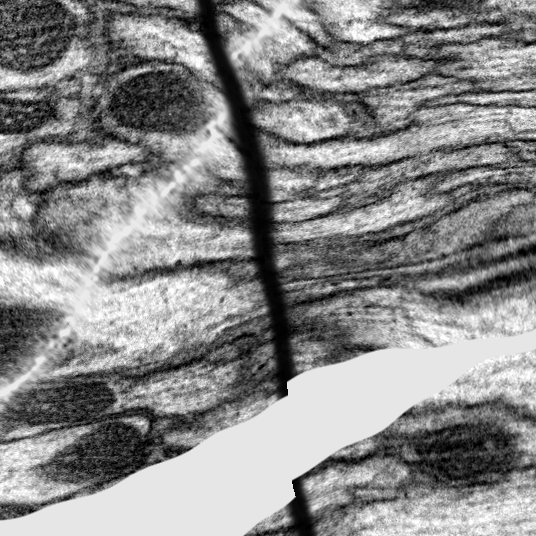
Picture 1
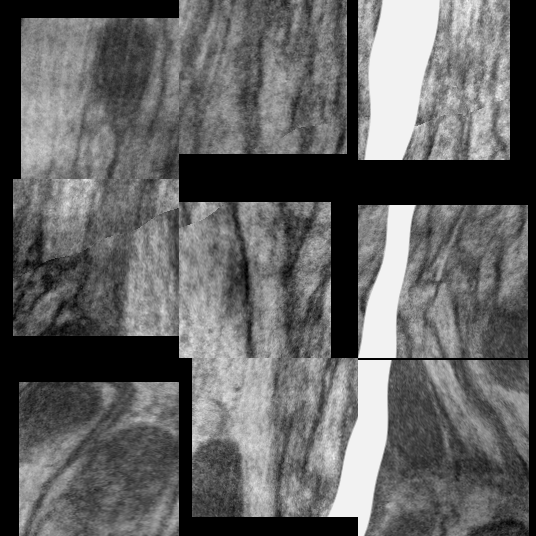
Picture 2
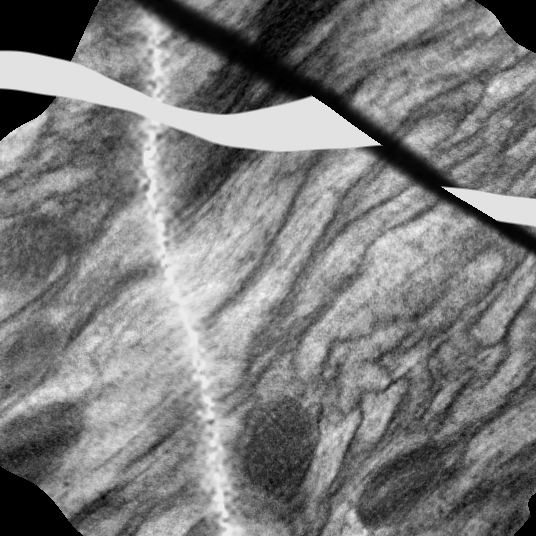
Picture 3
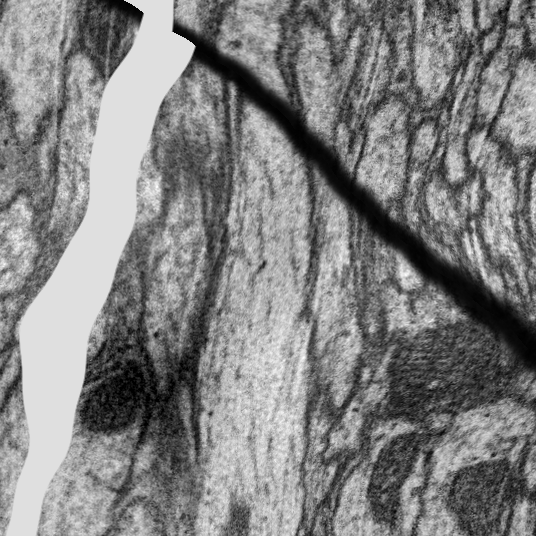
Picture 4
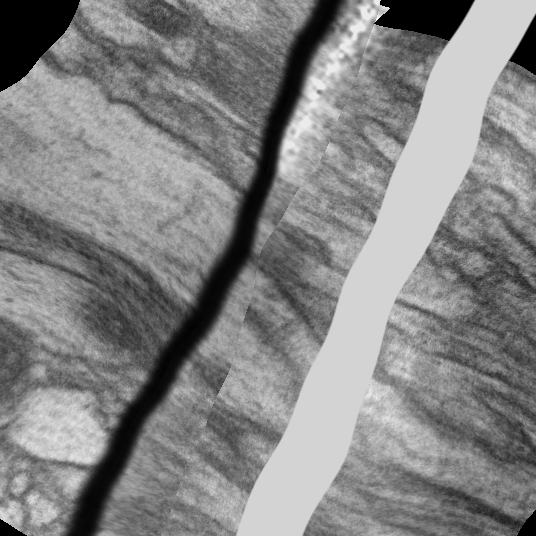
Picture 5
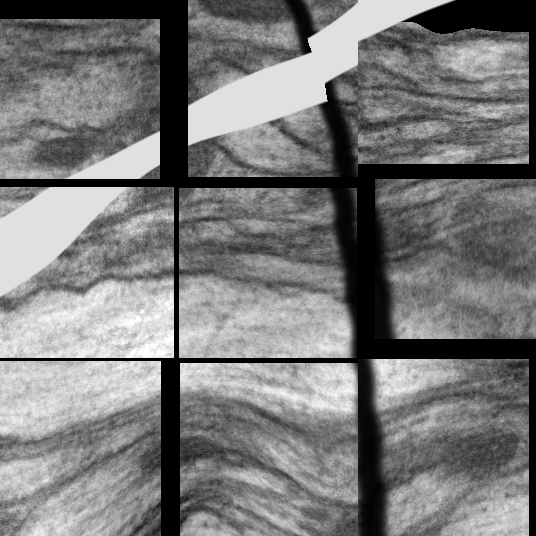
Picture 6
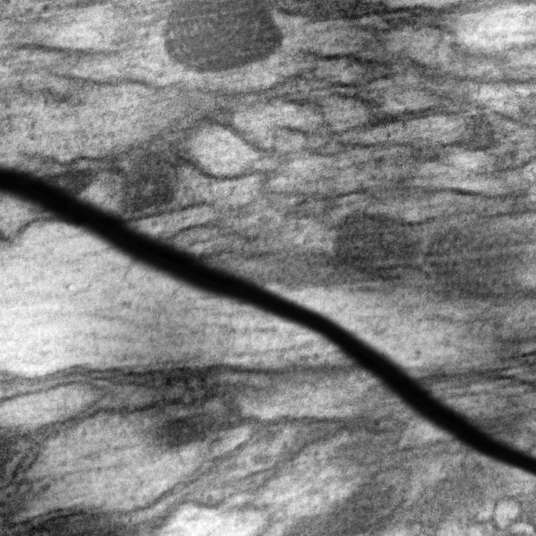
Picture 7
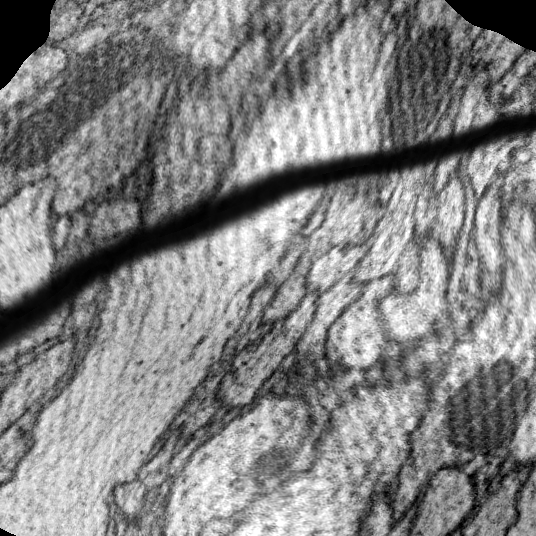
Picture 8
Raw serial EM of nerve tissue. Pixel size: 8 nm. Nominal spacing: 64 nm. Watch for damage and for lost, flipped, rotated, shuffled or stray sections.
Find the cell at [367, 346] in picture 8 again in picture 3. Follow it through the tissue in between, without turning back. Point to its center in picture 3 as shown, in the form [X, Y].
[336, 433]

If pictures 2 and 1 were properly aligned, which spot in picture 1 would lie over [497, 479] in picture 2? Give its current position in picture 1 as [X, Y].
[114, 36]

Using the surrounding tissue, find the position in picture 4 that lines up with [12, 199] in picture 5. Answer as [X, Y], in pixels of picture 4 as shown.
[197, 494]

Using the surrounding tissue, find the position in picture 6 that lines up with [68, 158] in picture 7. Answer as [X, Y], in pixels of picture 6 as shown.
[75, 126]

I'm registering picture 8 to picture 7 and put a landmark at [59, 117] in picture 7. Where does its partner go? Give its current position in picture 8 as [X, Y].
[347, 512]

